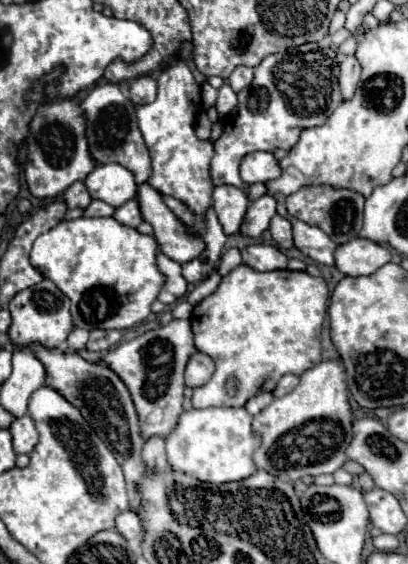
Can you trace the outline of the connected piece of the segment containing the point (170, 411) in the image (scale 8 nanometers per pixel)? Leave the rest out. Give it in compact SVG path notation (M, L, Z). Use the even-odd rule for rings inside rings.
M174 319L164 327L146 331L126 343L120 343L104 355L104 363L112 371L116 371L116 375L122 379L132 395L134 407L138 411L142 439L166 437L168 431L172 431L172 427L176 425L176 415L180 415L184 401L182 391L186 387L184 367L192 351L196 351L196 347L192 341L190 321Z

